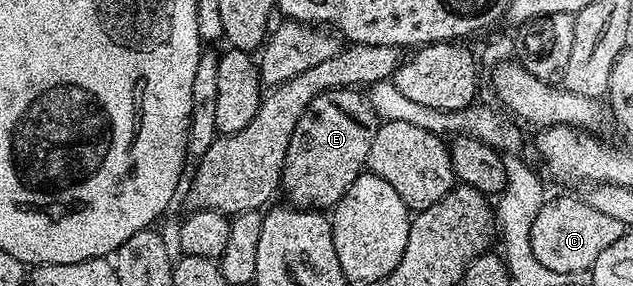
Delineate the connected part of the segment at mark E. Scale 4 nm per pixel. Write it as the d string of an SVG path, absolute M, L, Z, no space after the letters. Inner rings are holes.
M349 88L330 89L312 99L312 103L300 115L300 123L296 123L296 131L292 131L292 143L288 143L288 155L282 168L281 192L291 206L315 211L330 211L352 187L352 183L366 169L368 147L372 147L374 132L379 127L379 120L370 107L370 102L358 91Z

